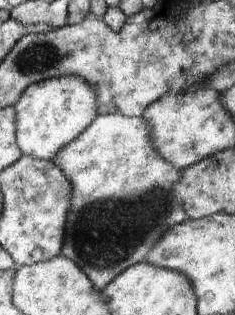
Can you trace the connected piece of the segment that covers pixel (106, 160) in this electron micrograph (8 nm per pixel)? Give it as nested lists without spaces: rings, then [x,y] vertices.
[[[99,114],[89,126],[68,144],[51,161],[65,172],[72,182],[72,207],[68,213],[67,235],[64,237],[63,257],[74,261],[88,274],[89,281],[96,286],[97,293],[107,288],[125,269],[136,263],[147,261],[157,241],[169,229],[187,220],[183,199],[179,191],[182,171],[169,165],[156,151],[152,141],[152,130],[142,118],[131,118],[120,114]]]

